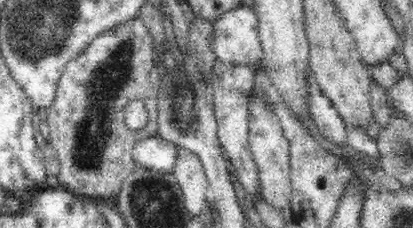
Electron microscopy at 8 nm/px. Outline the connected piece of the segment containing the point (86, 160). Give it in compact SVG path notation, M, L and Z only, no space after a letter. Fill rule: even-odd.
M138 17L115 25L110 31L100 34L90 45L86 45L78 57L67 61L58 79L53 105L47 109L46 119L50 133L48 146L57 151L62 164L57 176L62 188L108 201L109 198L117 196L127 175L134 172L132 147L138 140L158 134L158 90L162 83L155 84L157 78L163 79L152 70L151 35ZM131 100L141 101L149 113L147 125L138 131L128 128L123 118L123 108Z

